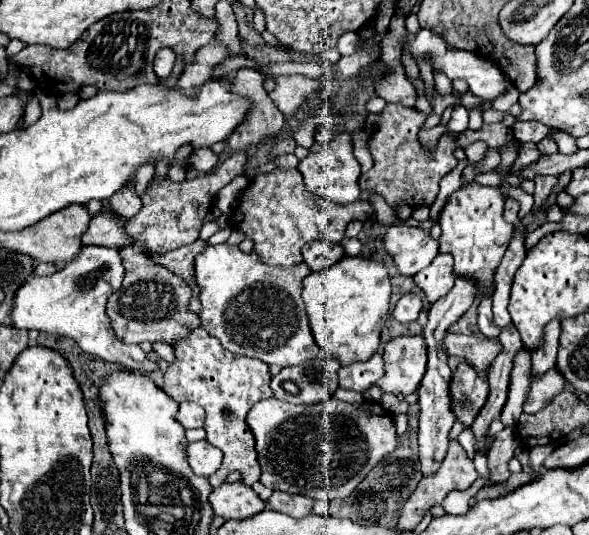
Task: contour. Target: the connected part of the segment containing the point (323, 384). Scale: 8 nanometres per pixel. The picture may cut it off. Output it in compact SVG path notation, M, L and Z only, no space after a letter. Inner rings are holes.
M327 356L297 366L287 366L271 380L273 396L291 404L323 402L337 390L337 370L339 362ZM285 382L293 382L297 386L297 394L287 392Z

